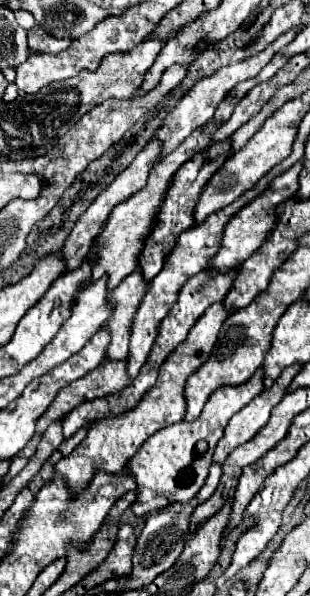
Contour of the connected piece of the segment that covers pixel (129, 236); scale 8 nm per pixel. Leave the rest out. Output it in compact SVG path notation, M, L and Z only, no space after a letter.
M211 122L211 124L205 124L205 128L199 128L197 132L193 132L193 136L189 136L189 140L185 140L185 144L181 144L181 148L177 148L177 152L171 152L169 156L161 158L153 166L145 188L141 188L129 200L121 202L117 208L113 208L103 232L97 236L97 240L93 244L93 250L97 248L97 252L99 252L97 262L93 264L93 280L107 274L109 288L115 288L129 272L133 272L137 268L137 256L141 254L141 240L145 240L145 232L149 232L149 228L153 228L153 212L157 212L157 204L161 204L161 196L165 196L165 188L169 188L169 180L173 180L173 172L177 172L177 168L181 168L181 164L191 160L193 154L201 152L201 148L207 148L207 144L211 142L211 138L219 126L221 124Z

